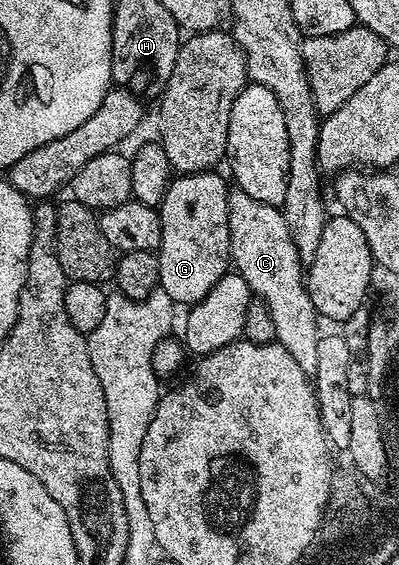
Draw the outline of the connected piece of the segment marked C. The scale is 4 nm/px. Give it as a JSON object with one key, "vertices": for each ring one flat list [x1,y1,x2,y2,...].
{"vertices":[[238,189,228,190,227,200,231,233,230,262,249,285,252,296,261,301,272,315,278,343,289,349,293,361,301,365,308,377,314,376,317,369,317,345,321,338,320,320,305,278,305,264,290,236,286,217,280,208,267,207,264,203,253,201,249,193]]}

